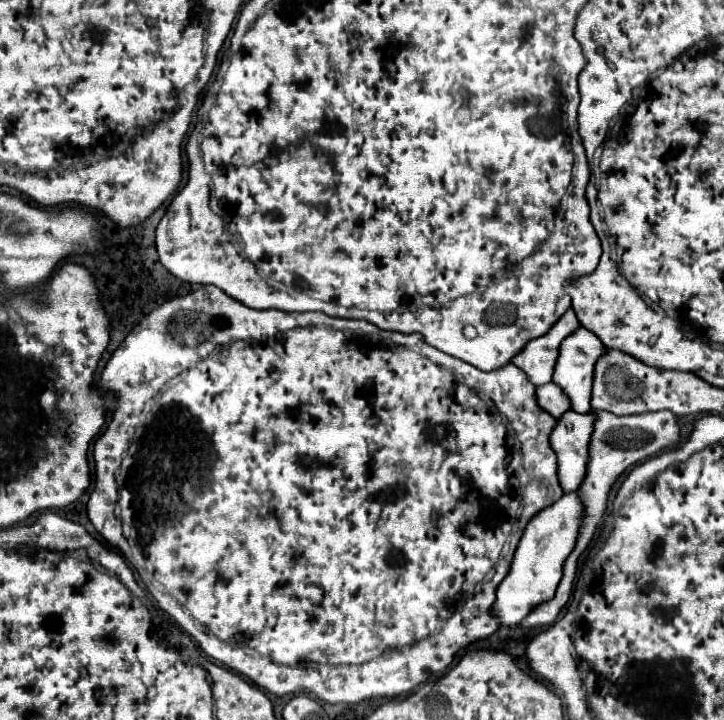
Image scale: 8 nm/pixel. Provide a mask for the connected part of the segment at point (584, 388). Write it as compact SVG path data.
M579 326L573 334L569 334L561 346L559 346L559 358L555 364L555 372L553 372L553 382L563 390L563 394L569 398L571 408L579 414L589 412L591 408L591 384L593 384L593 366L597 362L597 358L603 354L605 346L601 344L601 340L591 334L587 328Z

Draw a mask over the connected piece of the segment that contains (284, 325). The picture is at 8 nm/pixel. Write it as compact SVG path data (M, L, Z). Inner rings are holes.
M201 286L199 290L195 290L187 296L179 296L179 298L171 298L171 300L163 302L127 334L123 344L113 352L111 360L107 362L107 366L97 382L95 392L101 394L105 400L109 400L111 422L93 446L95 488L87 502L87 514L89 514L89 520L95 526L95 530L113 548L121 550L123 556L135 564L135 568L141 566L139 574L145 580L145 586L151 592L156 603L169 616L173 616L185 632L189 632L199 642L199 646L203 648L203 652L207 656L223 662L231 670L249 678L257 688L267 690L275 696L307 694L311 698L315 696L317 700L329 702L329 704L339 704L339 702L359 704L369 698L395 698L395 696L407 694L415 686L429 680L429 677L443 674L459 650L467 648L469 644L473 644L477 640L491 636L499 628L499 622L495 618L491 618L491 606L495 600L495 588L507 576L512 557L503 558L497 566L495 566L495 562L501 554L501 548L503 548L507 536L511 534L513 522L509 522L509 518L515 518L515 514L509 508L511 508L513 500L519 496L519 480L517 480L519 470L515 468L519 458L511 456L509 450L522 456L523 468L529 474L529 484L525 488L525 494L522 494L524 506L523 514L519 518L519 528L523 528L527 524L527 520L531 516L535 516L539 510L557 502L557 498L561 498L561 494L563 494L563 490L559 486L559 478L557 478L557 460L549 446L549 434L555 426L555 418L551 414L545 414L545 410L541 410L537 406L537 400L533 398L535 386L527 380L527 376L517 366L507 364L499 370L483 372L483 370L477 370L475 366L469 366L467 362L461 362L459 358L441 354L439 350L425 346L425 342L421 342L421 338L411 336L411 334L409 336L407 334L389 334L389 332L381 330L395 342L393 344L393 342L381 340L381 338L355 338L355 336L377 336L377 334L349 334L349 328L373 330L373 326L365 320L331 318L321 312L253 310L253 308L247 308L241 302L233 300L231 296L221 292L217 286ZM207 354L211 354L207 360L201 360L201 362L195 360L195 358L205 358ZM475 390L485 390L485 394L495 402L497 408L493 404L489 404L485 398L481 398ZM497 410L501 410L501 414L509 421L507 428ZM505 434L507 434L506 441L509 448L505 442ZM124 456L132 456L131 464L125 466L125 474L127 474L125 488L131 494L129 540L133 542L133 550L143 550L145 542L149 542L149 538L157 538L157 542L169 542L169 546L177 546L177 550L143 550L139 560L135 560L135 556L131 556L131 546L127 544L127 540L121 532L121 522L113 514L113 508L117 502L115 470L121 466ZM493 566L495 566L495 576L489 582L483 582L481 592L475 594L475 598L465 602L465 598L473 592L473 588L487 576L487 572Z

